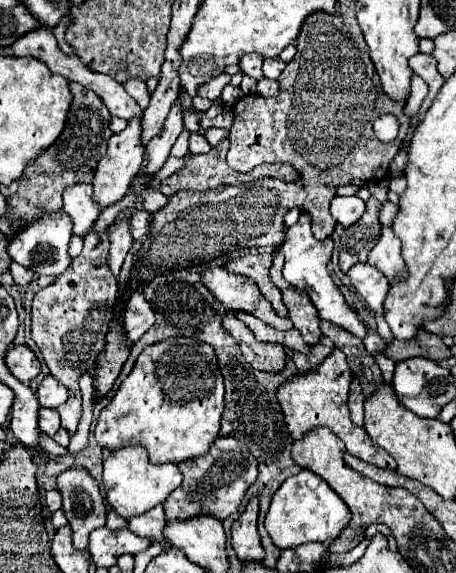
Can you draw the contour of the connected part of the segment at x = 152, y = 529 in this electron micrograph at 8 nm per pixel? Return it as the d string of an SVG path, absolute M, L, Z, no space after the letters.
M155 506L151 508L147 514L139 514L131 520L127 520L129 524L129 530L135 532L137 536L145 536L149 540L159 540L167 546L165 538L163 538L163 528L165 528L165 512L163 512L163 506Z

